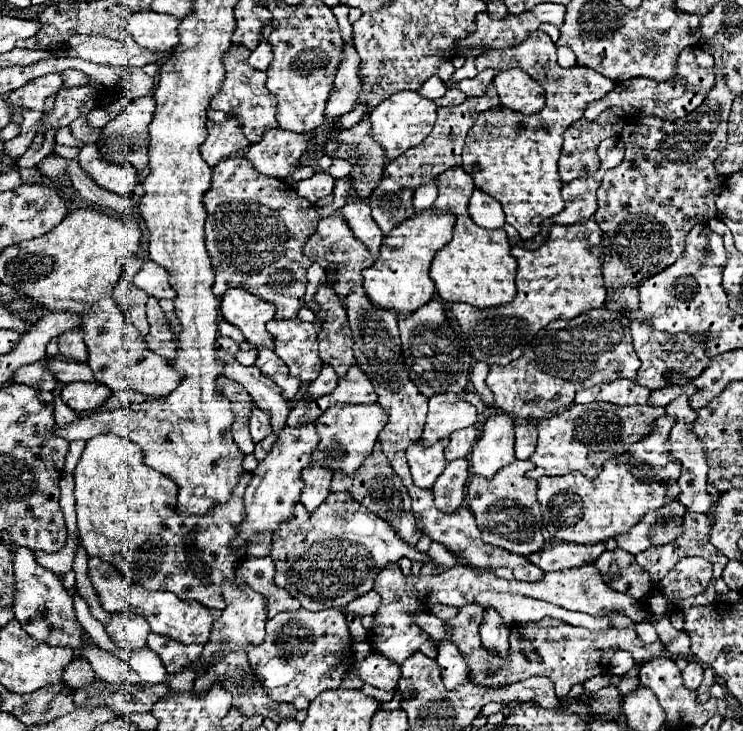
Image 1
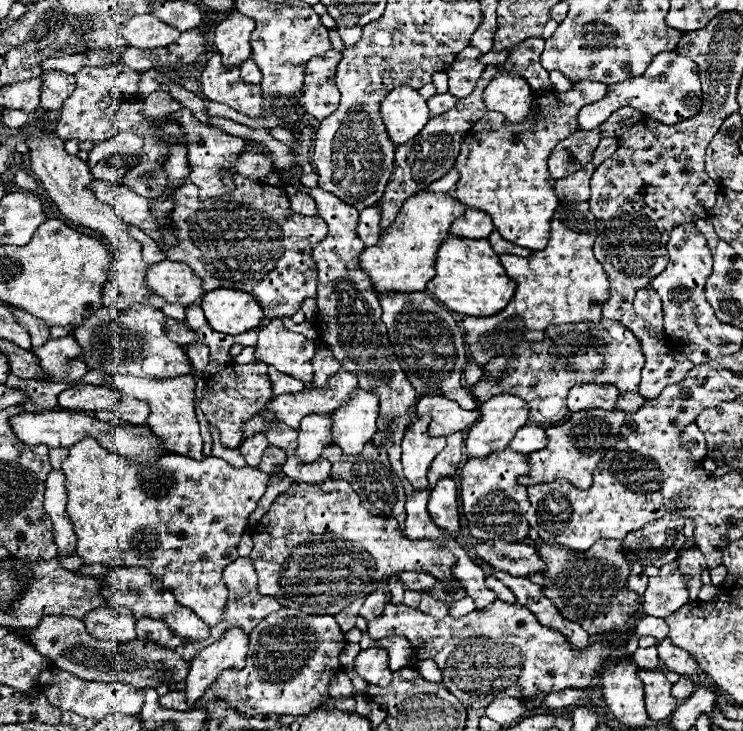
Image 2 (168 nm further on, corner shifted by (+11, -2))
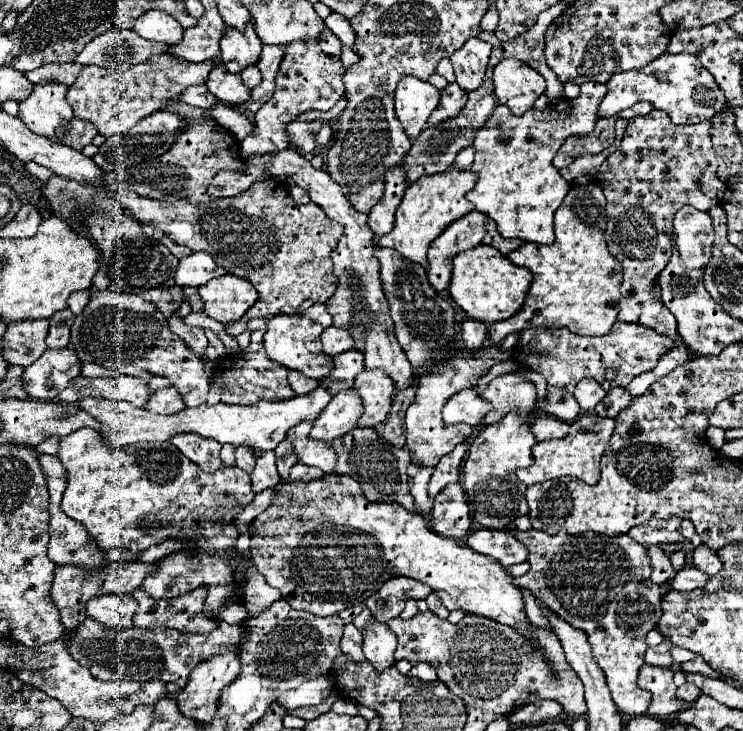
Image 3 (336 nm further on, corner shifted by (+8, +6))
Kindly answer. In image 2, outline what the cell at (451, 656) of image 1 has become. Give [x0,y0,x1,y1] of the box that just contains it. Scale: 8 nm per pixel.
[418,660,442,682]

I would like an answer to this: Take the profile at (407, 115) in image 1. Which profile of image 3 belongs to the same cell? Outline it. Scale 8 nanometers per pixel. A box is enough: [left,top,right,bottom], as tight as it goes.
[395,78,441,140]

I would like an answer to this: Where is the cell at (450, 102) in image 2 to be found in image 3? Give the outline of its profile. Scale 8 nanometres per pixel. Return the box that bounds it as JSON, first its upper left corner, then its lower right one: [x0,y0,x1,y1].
[429,84,467,126]

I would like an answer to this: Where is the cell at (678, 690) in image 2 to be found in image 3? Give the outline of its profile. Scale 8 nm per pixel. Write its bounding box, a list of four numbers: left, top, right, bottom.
[677,682,701,702]

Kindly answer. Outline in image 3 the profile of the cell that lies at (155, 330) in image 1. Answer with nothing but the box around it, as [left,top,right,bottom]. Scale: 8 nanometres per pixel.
[71,290,209,408]

